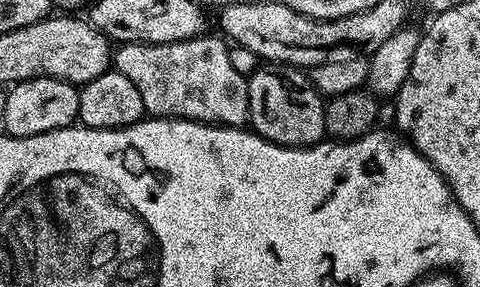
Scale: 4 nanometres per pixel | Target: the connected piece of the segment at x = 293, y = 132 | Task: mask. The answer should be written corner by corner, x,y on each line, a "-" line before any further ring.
264,63
257,66
253,75
247,76
248,123
251,130
262,136
266,141
277,143
283,147
312,147
325,138
325,96
321,95
315,87
309,85
305,76
303,79
300,75
303,74
299,67
287,67
284,63

